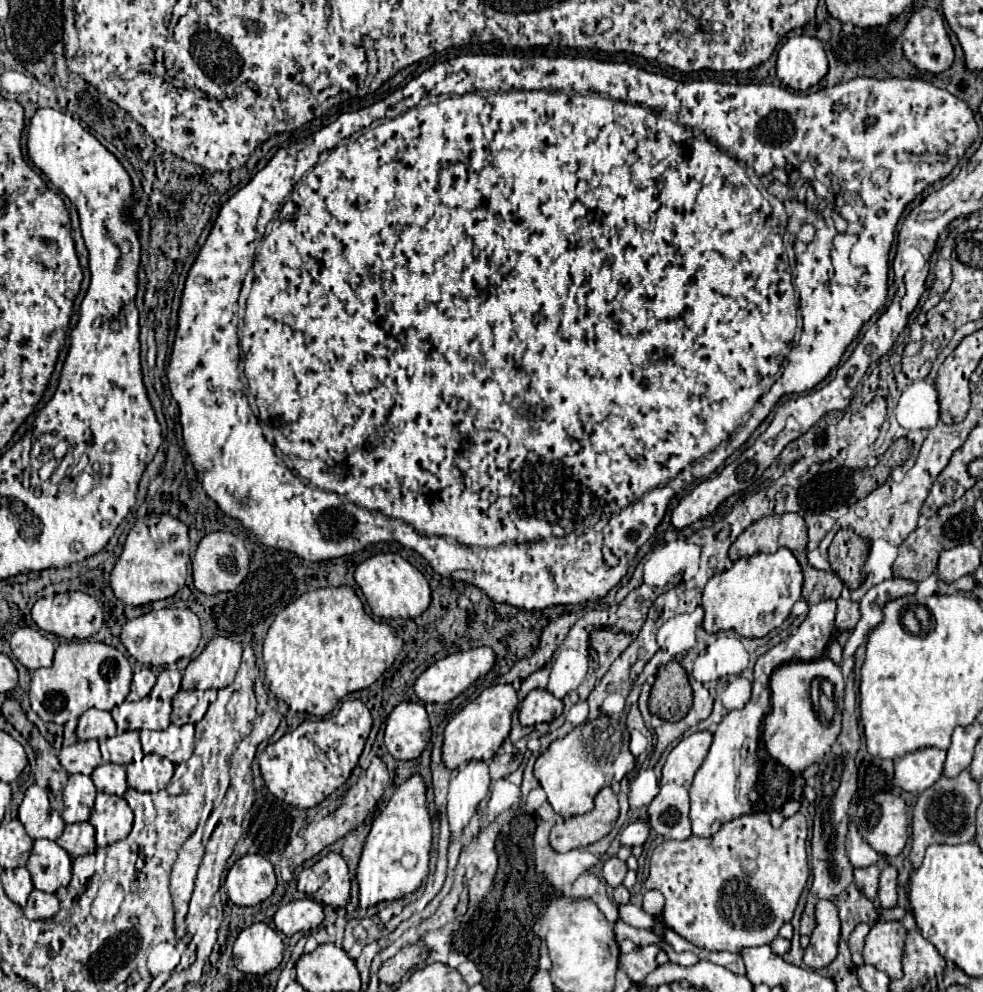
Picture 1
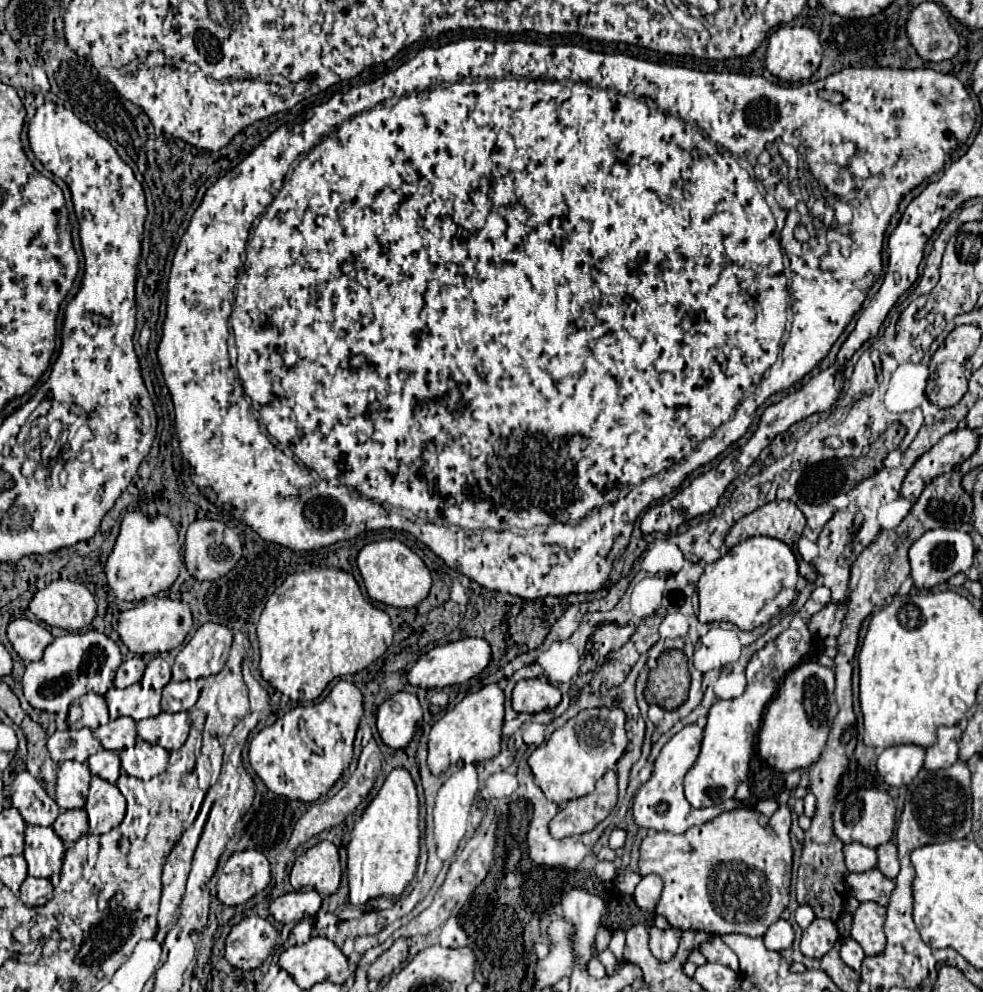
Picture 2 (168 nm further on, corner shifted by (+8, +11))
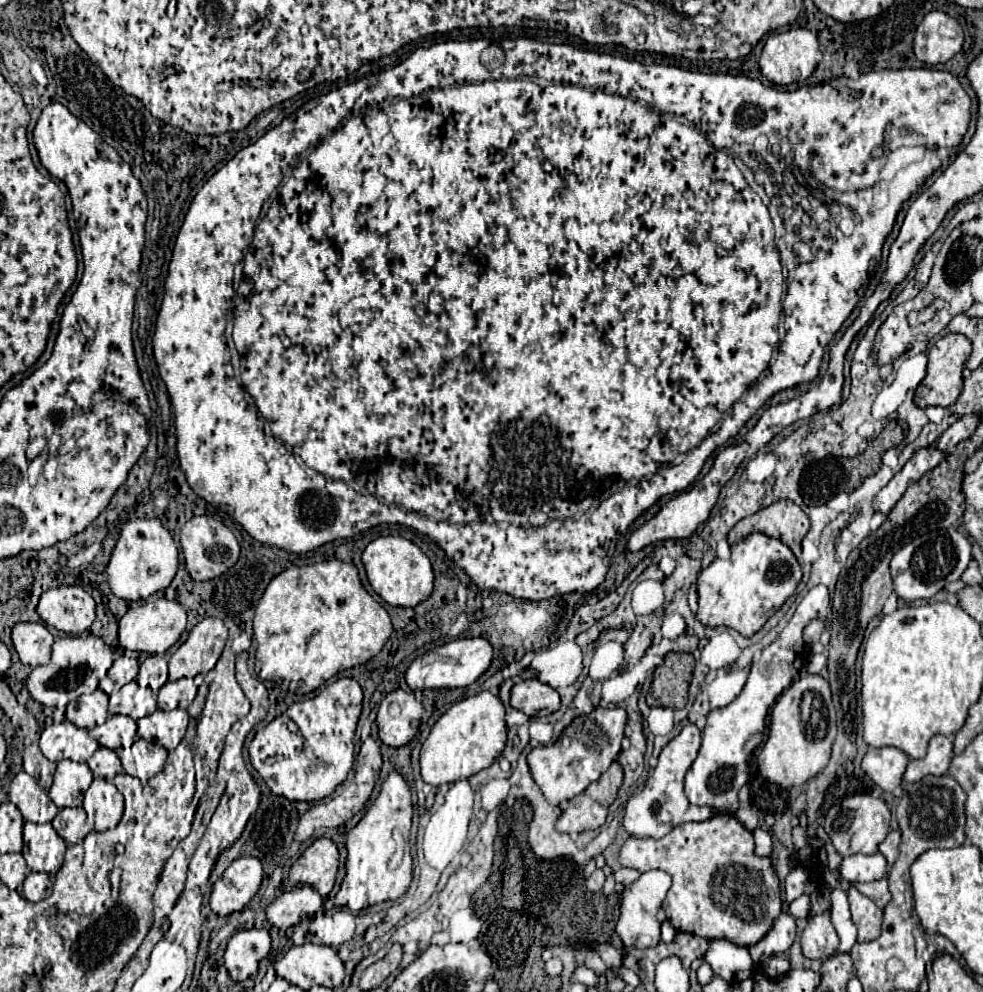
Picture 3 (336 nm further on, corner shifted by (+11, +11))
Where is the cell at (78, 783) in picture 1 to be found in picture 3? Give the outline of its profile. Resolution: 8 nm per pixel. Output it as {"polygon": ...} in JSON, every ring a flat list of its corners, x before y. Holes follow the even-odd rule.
{"polygon":[[64,759,58,763,58,769,54,773,54,783,48,795,58,809,80,807,90,783,92,783,92,771,86,763]]}

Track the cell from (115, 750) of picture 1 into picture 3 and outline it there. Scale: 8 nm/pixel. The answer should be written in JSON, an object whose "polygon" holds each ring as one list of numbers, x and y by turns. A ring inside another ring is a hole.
{"polygon":[[110,717,104,725,97,725,92,729,94,737,102,747,118,749,118,747,132,747,138,739,136,735,136,721,130,717]]}

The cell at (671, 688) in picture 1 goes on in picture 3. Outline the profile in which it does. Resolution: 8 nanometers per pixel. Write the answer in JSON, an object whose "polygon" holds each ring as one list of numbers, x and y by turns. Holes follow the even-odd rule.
{"polygon":[[668,653,664,663,656,667,646,703,650,707,682,709,688,701,688,683,694,671,690,653]]}

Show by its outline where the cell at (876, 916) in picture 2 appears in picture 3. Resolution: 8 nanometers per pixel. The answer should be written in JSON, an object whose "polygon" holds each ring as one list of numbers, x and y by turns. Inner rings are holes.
{"polygon":[[850,887,848,891,852,923,858,929,858,941,874,941,880,937,882,925,882,909,868,897,864,897,858,889]]}

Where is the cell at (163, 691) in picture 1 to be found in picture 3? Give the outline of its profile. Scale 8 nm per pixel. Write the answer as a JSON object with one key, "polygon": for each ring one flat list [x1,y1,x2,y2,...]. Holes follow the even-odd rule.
{"polygon":[[150,655,142,665,140,673,136,677,136,683,140,685,140,691,158,693,158,689,168,681,168,667,166,659,158,655]]}

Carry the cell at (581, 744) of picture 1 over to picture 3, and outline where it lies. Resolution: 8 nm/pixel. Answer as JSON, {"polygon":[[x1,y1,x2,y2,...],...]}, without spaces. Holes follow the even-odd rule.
{"polygon":[[596,707,588,715,576,717,552,745,540,745,532,749,528,755,528,767,536,785,542,789,544,797,552,805,560,805,562,801,568,801,582,793,590,783,598,781,598,777,610,767,610,763,620,753,624,725,626,725,624,709]]}

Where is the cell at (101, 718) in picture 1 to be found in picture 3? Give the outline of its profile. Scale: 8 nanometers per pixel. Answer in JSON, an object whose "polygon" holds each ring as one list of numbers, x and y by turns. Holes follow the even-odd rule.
{"polygon":[[102,689,78,697,68,703,66,719,76,727,92,729,94,725,102,725,108,717,108,695]]}

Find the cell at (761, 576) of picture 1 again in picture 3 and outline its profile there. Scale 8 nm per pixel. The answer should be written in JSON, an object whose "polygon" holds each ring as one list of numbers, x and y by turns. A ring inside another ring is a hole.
{"polygon":[[750,533,732,547,728,559,714,559,698,577,696,619,708,627,732,627,744,637,752,637,796,591,802,569,794,553,778,539]]}

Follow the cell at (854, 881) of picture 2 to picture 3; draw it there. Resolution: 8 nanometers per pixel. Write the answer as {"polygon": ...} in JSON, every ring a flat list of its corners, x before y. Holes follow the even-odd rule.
{"polygon":[[876,879,876,881,868,881,868,883,852,883,862,895,870,897,878,907,886,907,890,901,890,891,888,891,888,879]]}

